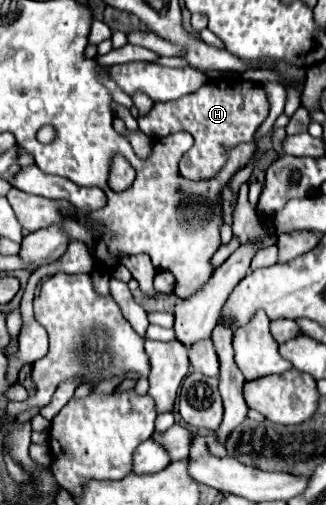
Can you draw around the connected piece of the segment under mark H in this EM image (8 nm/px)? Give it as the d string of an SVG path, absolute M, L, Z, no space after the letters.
M236 79L236 83L210 81L200 91L166 103L154 103L150 113L138 117L140 131L154 137L186 131L194 137L194 147L182 157L180 173L192 181L208 181L218 175L228 159L228 151L240 143L250 143L256 129L268 117L268 97L258 83Z

